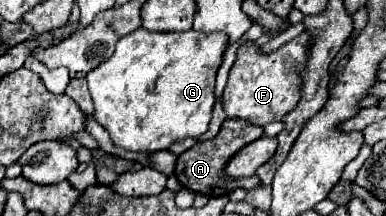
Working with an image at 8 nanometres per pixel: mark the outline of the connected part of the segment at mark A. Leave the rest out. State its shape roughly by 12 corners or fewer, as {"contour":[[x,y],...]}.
{"contour":[[226,119],[220,133],[178,157],[174,175],[202,195],[260,187],[224,175],[226,161],[262,127]]}

